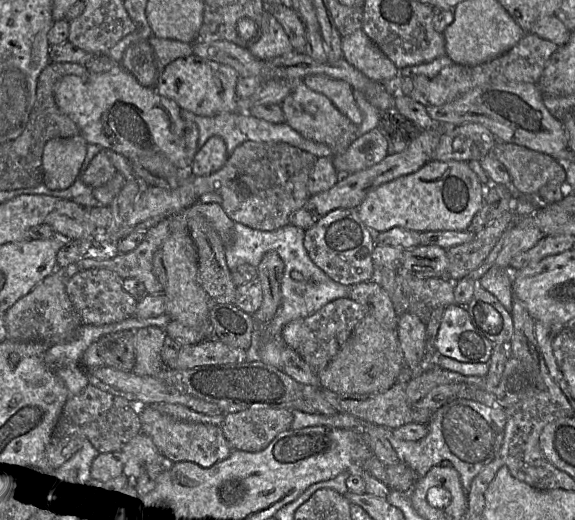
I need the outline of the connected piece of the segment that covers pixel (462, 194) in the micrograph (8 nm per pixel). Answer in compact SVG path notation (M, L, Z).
M430 160L418 171L380 185L366 195L357 211L374 234L393 227L417 231L467 231L481 209L486 189L465 161Z

